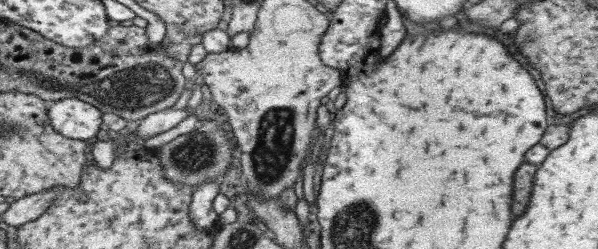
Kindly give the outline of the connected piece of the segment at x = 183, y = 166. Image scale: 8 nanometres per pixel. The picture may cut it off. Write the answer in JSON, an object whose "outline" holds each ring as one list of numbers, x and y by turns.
{"outline":[[222,118,198,123,190,132,177,136,156,150,162,176,174,184,193,188,208,180,219,180,233,160,230,149,230,141,233,139,229,137,230,132]]}

